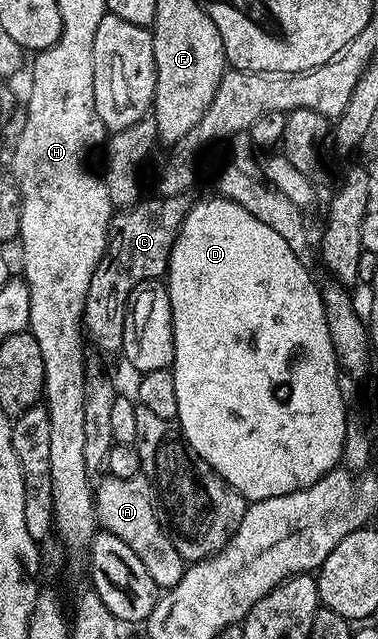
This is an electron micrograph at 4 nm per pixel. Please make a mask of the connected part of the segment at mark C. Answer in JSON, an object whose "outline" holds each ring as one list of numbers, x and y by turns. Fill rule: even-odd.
{"outline":[[178,194,161,196,157,200,142,199,140,202,118,211,109,225,109,241,101,261,91,274,91,286,85,299,83,332,97,348,105,352,117,352,121,347,125,313,133,287,144,280,161,278,169,267,169,255,177,241,177,232,193,207,194,197]]}

